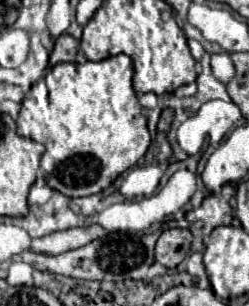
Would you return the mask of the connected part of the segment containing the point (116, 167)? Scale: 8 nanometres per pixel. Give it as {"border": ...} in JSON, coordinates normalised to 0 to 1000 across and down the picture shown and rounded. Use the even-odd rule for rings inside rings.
{"border":[[[466,180],[394,206],[345,199],[289,206],[265,219],[257,206],[217,212],[193,225],[173,271],[161,261],[129,278],[120,304],[88,330],[88,356],[64,389],[72,441],[120,448],[185,480],[161,520],[161,546],[185,572],[185,598],[209,618],[273,644],[345,644],[402,631],[442,611],[482,565],[538,546],[546,526],[578,513],[602,474],[602,435],[586,415],[586,382],[570,376],[570,350],[530,284],[530,239],[530,193],[514,180]]]}

